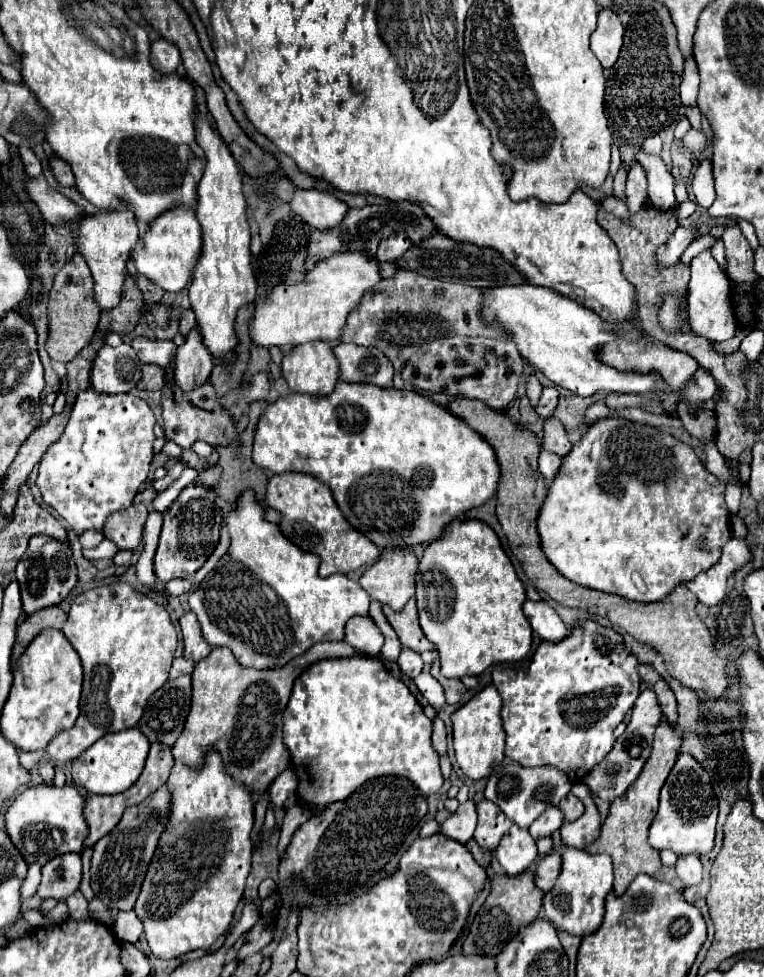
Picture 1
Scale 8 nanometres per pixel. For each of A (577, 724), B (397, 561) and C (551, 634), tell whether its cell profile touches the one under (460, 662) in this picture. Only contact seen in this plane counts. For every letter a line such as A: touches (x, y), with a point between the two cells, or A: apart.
A: touches (502, 664)
B: touches (415, 576)
C: touches (525, 617)

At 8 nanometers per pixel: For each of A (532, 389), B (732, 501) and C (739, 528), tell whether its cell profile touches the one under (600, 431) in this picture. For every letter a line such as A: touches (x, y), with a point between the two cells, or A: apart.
A: apart
B: touches (725, 501)
C: touches (729, 525)

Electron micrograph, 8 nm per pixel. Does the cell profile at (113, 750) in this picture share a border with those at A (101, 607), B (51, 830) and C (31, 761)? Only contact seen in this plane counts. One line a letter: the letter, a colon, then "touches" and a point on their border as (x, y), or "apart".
A: touches (99, 739)
B: touches (76, 786)
C: apart

